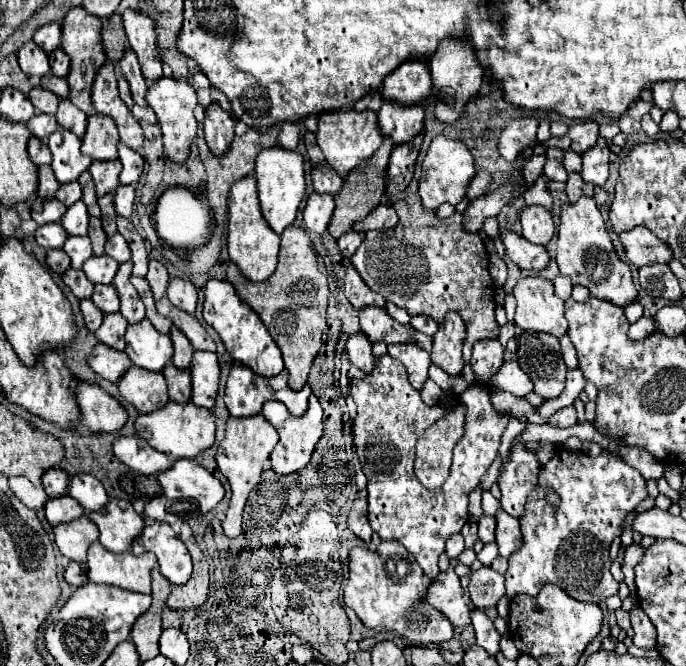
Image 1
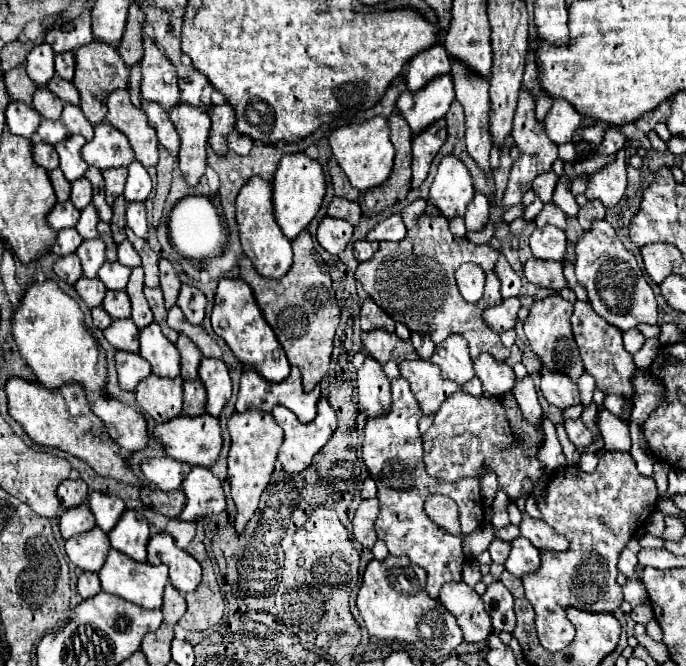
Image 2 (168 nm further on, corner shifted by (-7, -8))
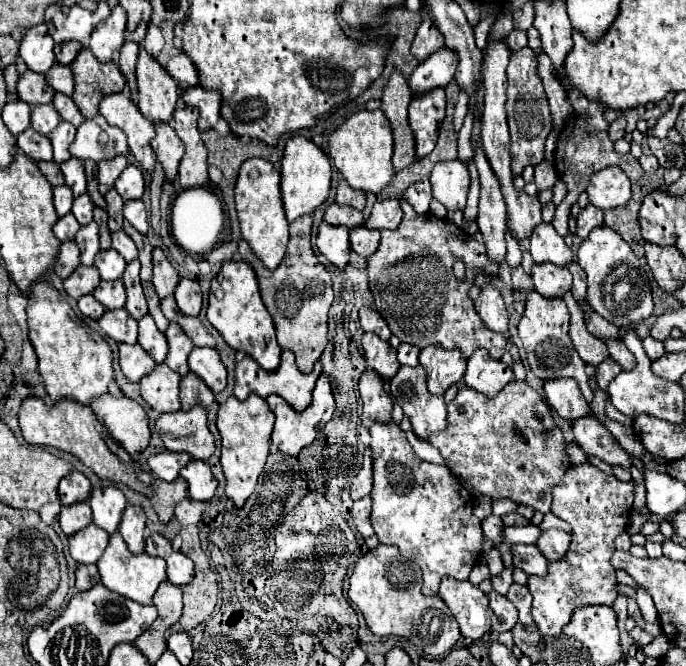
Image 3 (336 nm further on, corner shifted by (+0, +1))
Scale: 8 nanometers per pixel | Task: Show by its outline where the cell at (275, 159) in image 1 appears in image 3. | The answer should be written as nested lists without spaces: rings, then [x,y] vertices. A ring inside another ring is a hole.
[[[291,137],[285,145],[281,159],[281,199],[287,221],[295,221],[301,215],[313,213],[329,197],[331,185],[331,163],[327,155],[305,137]]]

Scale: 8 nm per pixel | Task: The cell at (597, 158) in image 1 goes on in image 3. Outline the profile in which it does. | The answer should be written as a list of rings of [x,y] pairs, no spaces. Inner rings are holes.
[[[605,167],[591,175],[587,195],[589,201],[601,209],[625,205],[631,197],[631,181],[621,167]]]

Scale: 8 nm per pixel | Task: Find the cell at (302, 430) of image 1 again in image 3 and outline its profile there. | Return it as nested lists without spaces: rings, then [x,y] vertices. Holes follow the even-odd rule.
[[[321,375],[315,383],[315,389],[313,389],[313,401],[311,405],[303,411],[303,413],[297,413],[297,411],[291,411],[291,407],[287,405],[285,399],[281,399],[279,395],[269,395],[267,397],[267,403],[269,407],[273,409],[275,413],[275,427],[273,427],[273,435],[271,435],[271,441],[273,445],[285,453],[285,455],[297,455],[303,447],[311,445],[319,433],[319,429],[331,419],[333,415],[333,409],[335,409],[335,399],[333,399],[333,393],[331,393],[331,385],[327,381],[325,375]]]

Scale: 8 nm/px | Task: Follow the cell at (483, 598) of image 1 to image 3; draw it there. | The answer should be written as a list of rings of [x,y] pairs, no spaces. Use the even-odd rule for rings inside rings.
[[[491,591],[487,597],[489,597],[489,607],[493,611],[493,617],[495,617],[495,621],[491,623],[491,631],[495,633],[509,631],[517,623],[515,605],[511,605],[511,601],[505,595],[499,595],[495,591]]]

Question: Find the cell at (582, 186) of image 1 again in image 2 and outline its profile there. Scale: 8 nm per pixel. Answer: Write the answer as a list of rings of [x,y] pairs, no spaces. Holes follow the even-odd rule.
[[[592,200],[590,204],[586,204],[586,206],[580,208],[580,212],[578,212],[578,222],[580,222],[580,226],[584,228],[584,232],[588,232],[590,226],[592,226],[592,222],[594,222],[594,220],[602,220],[604,214],[606,214],[604,204],[600,204],[600,200]]]

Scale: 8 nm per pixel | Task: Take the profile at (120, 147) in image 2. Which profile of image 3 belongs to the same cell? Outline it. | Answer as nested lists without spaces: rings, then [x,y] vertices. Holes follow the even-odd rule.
[[[101,115],[85,119],[71,143],[71,155],[85,161],[103,161],[127,153],[127,139],[119,127],[109,125]]]

